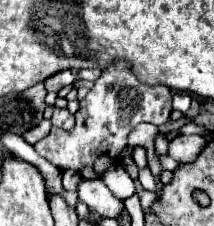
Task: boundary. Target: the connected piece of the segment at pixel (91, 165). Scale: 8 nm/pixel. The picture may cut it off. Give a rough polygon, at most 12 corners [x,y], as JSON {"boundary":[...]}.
{"boundary":[[124,64],[106,68],[76,126],[34,150],[60,170],[100,178],[136,124],[160,126],[170,88]]}

